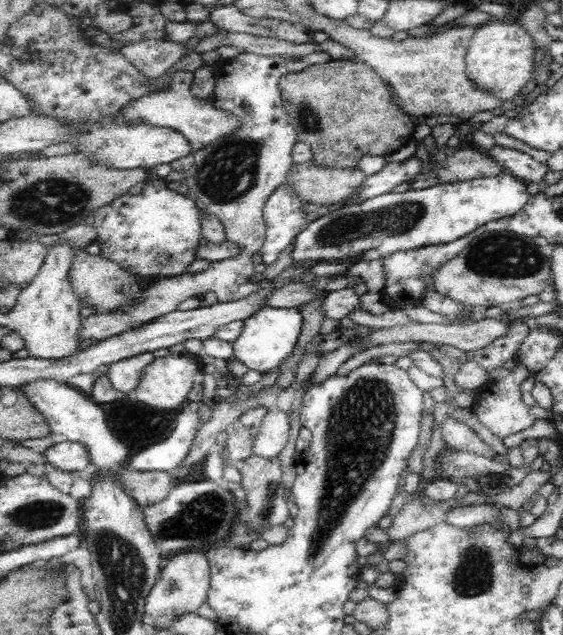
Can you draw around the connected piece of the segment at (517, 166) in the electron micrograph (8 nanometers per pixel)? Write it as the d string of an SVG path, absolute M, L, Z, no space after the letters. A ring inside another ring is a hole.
M497 144L489 150L476 146L476 149L491 156L495 161L502 163L507 171L527 183L543 184L547 166L535 158L516 149L501 147Z

